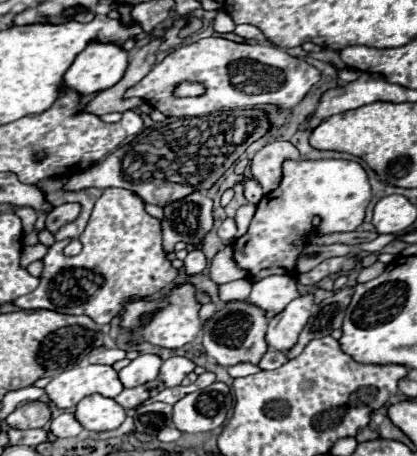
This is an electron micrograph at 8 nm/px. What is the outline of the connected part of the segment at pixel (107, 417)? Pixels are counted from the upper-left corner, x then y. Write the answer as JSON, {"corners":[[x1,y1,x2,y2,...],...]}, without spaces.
{"corners":[[95,393,77,403,75,419,89,433,113,431,125,421,125,409,119,403,115,403,115,399,107,399]]}

